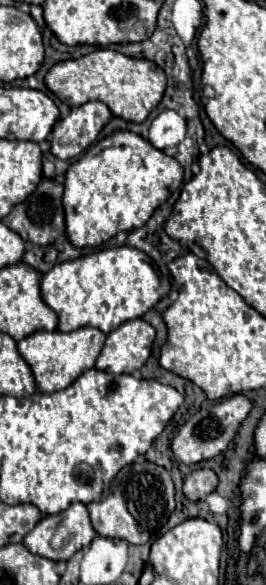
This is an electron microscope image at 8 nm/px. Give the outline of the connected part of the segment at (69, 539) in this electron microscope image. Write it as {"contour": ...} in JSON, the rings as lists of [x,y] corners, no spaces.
{"contour":[[[74,502],[70,508],[66,508],[64,512],[60,514],[54,514],[54,516],[44,516],[36,528],[32,532],[26,534],[24,538],[24,546],[32,552],[32,554],[38,554],[38,556],[44,556],[44,558],[50,558],[50,560],[70,560],[70,556],[74,552],[78,552],[80,548],[88,546],[92,542],[92,538],[96,536],[92,524],[90,524],[90,518],[88,518],[88,510],[82,502]]]}

